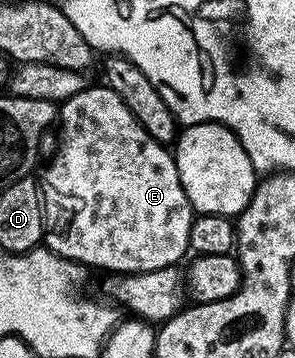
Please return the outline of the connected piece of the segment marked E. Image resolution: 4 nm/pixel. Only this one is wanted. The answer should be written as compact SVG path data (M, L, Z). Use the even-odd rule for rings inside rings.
M99 83L99 85L92 84L86 89L77 91L77 95L73 95L69 100L62 102L57 109L57 130L59 129L59 150L55 153L55 158L47 165L47 170L43 173L43 181L41 177L41 196L48 206L56 205L59 209L68 209L71 212L71 222L68 223L67 229L55 229L46 234L45 245L46 248L50 249L51 252L56 253L58 257L64 257L70 261L77 261L80 265L84 267L90 267L92 270L95 269L108 269L111 275L126 275L128 273L148 273L149 271L157 271L158 269L164 269L170 265L179 265L182 262L183 256L188 256L189 250L187 244L189 243L189 227L193 223L193 219L196 214L193 212L189 199L185 195L185 187L181 187L181 179L177 175L177 167L175 166L175 158L173 156L172 150L166 145L162 145L157 139L153 139L149 135L149 131L145 131L145 127L141 127L141 123L137 123L137 119L133 115L133 111L129 111L129 107L121 99L121 95L117 95L112 89L108 89L106 84Z

